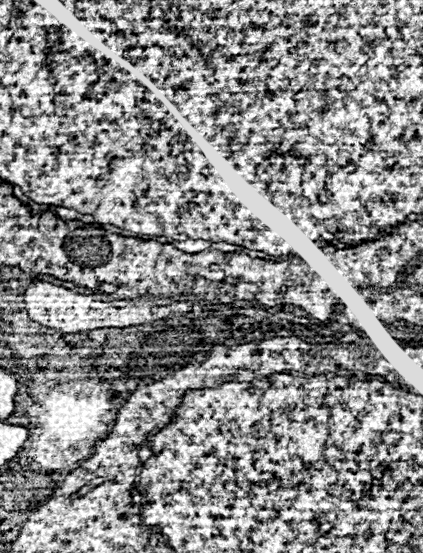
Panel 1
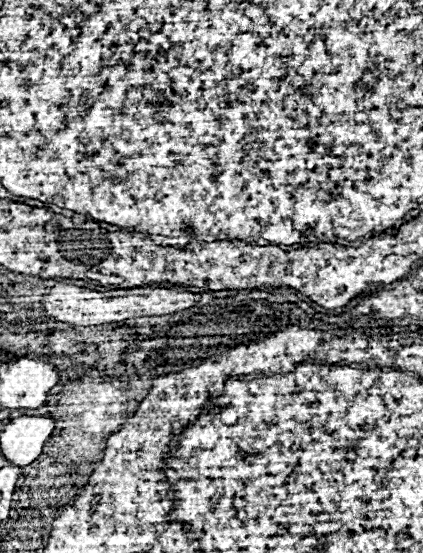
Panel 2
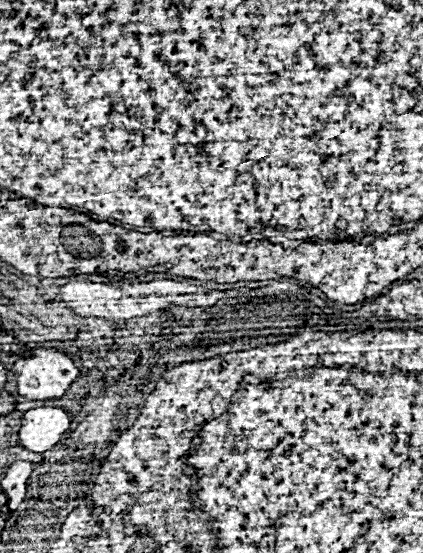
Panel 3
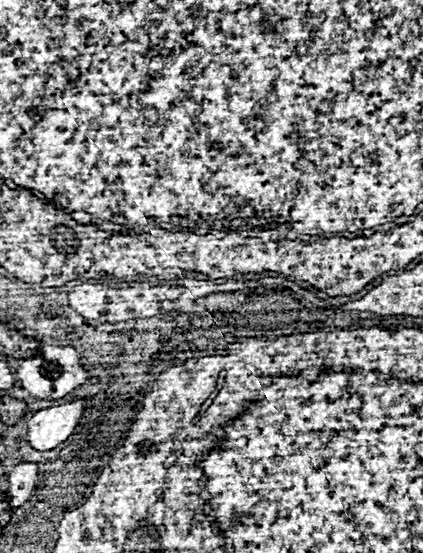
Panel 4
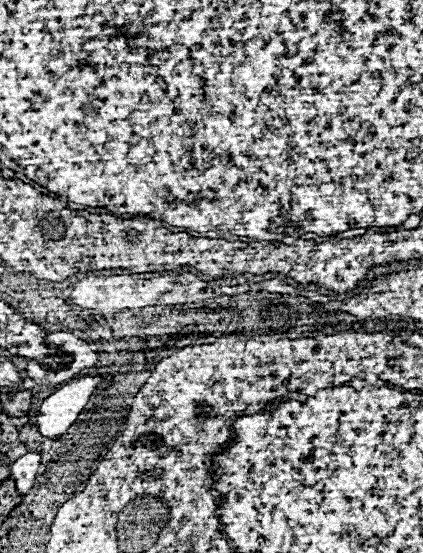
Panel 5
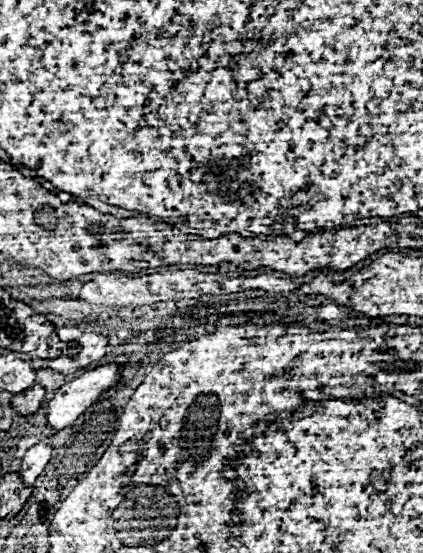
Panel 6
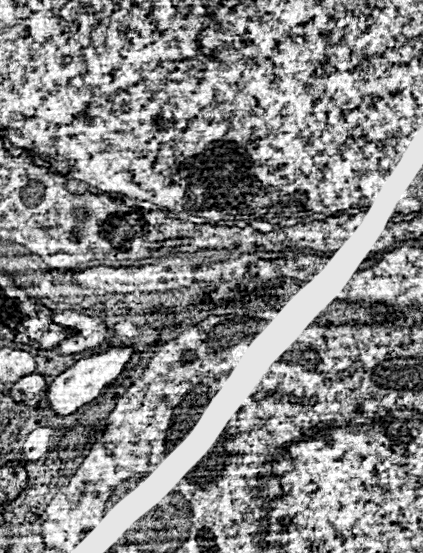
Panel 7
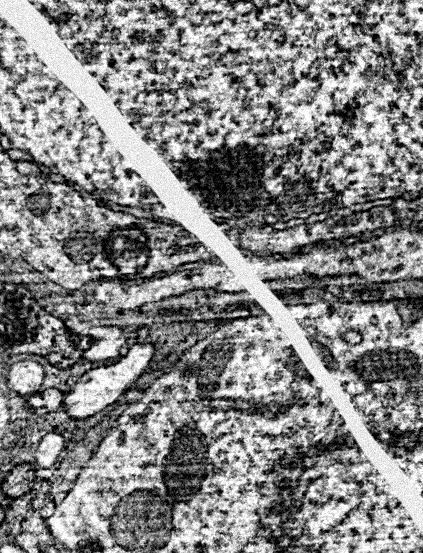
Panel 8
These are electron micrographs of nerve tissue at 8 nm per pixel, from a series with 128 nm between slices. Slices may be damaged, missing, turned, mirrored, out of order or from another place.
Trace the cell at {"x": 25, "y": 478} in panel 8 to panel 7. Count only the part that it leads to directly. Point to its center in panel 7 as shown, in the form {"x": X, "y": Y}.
{"x": 8, "y": 483}

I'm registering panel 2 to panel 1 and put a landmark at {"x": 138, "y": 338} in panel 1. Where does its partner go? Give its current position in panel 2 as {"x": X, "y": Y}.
{"x": 151, "y": 332}

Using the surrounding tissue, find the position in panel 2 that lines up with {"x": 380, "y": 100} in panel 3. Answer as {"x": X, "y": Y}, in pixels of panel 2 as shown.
{"x": 388, "y": 98}

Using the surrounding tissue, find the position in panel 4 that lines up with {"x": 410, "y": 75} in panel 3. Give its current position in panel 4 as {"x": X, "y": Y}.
{"x": 414, "y": 67}

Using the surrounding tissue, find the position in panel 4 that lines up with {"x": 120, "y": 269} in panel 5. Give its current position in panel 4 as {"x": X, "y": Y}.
{"x": 124, "y": 275}

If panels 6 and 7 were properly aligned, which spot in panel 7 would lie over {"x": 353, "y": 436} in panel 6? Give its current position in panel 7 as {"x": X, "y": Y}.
{"x": 359, "y": 441}

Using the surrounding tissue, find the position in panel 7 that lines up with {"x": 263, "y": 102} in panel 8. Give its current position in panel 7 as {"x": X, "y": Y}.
{"x": 247, "y": 107}

